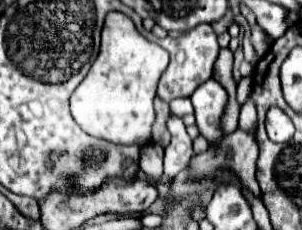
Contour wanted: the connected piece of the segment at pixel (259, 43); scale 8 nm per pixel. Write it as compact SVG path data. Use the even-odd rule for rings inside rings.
M254 23L254 25L250 25L250 41L252 41L252 47L254 47L254 51L256 51L256 57L260 59L266 51L268 51L268 47L270 47L270 43L268 43L268 39L266 39L266 35L262 35L262 29L258 27L258 23Z

